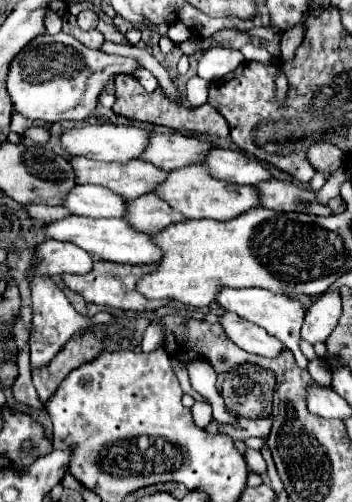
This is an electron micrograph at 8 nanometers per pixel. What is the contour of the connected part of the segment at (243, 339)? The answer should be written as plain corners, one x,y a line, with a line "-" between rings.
223,311
223,315
219,319
221,319
221,327
225,329
227,337
235,345
245,349
247,353
255,353
255,355
263,355
263,357
275,357
281,353
283,343
277,337
271,337
259,325
245,321
243,317
237,317
231,311

